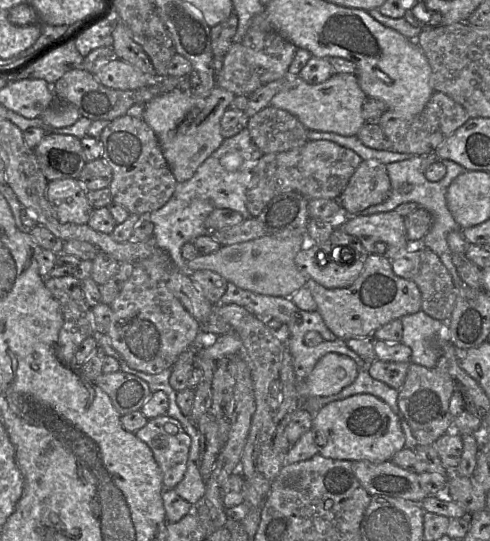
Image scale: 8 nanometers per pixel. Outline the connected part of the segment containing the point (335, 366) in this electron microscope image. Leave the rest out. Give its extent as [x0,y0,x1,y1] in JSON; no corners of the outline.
[298,353,358,398]

